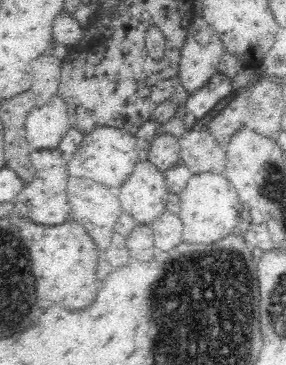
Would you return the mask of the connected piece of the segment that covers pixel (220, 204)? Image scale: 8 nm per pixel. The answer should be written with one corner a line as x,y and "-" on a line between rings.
204,172
204,174
192,176
188,186
180,194
180,216
186,222
186,232
184,232
186,240
208,244
208,242
226,238
238,224
238,206
240,206
240,200
234,186
220,174

